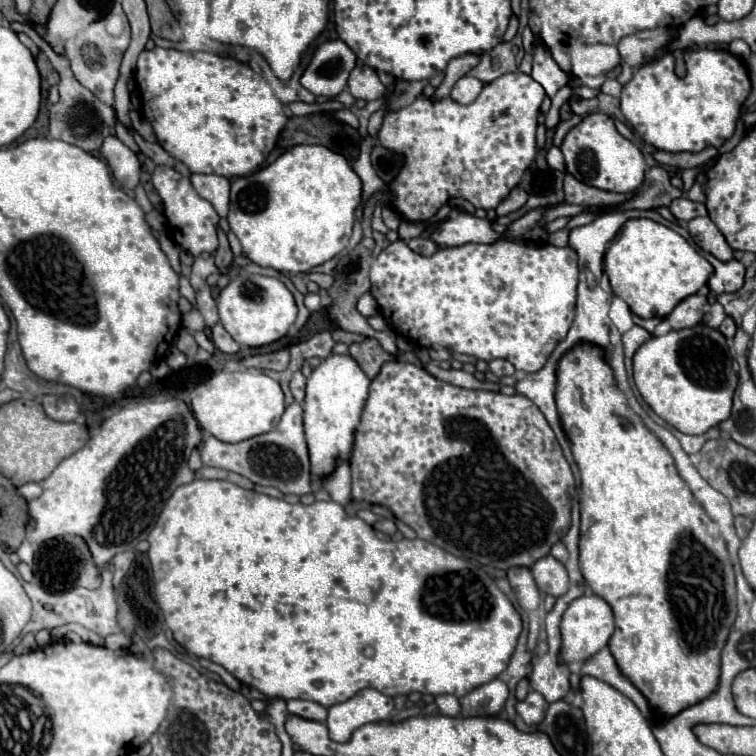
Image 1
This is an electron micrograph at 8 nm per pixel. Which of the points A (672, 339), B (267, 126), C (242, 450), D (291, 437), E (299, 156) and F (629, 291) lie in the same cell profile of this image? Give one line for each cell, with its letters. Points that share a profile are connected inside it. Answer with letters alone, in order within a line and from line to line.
A
B
C D
E
F

